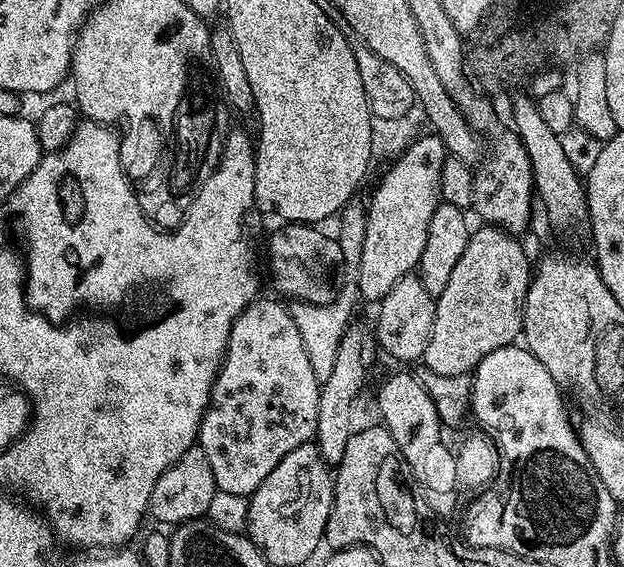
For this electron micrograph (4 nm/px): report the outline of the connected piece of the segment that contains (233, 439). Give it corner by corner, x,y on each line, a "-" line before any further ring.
261,297
245,307
243,313
239,313
239,317
231,325
225,359
221,362
217,379
213,383
213,392
209,395
209,407
205,411
205,416
201,418
199,445
203,449
203,453
207,453
207,461
211,461
211,473
215,473
217,489
223,493
235,493
246,497
252,495
255,489
259,489
259,485
263,485
267,473
271,473
271,469
275,469
275,465
279,465
279,461
283,461
283,457
287,457
287,453
291,453
291,449
299,449
299,445
310,442
317,433
320,392
321,384
317,382
315,372
311,369
311,361
307,361
307,349
303,349
299,329
295,329
295,321
289,316
288,306
284,302
276,303
273,299

